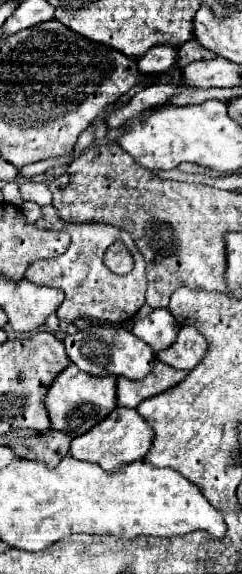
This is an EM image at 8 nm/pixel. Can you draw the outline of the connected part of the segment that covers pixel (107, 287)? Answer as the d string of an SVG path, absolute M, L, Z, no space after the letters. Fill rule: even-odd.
M42 206L42 218L36 222L38 228L42 230L64 230L70 234L72 242L70 248L58 256L58 258L48 258L48 260L36 260L34 264L28 266L26 274L30 282L40 284L40 286L58 286L66 298L58 308L58 318L60 320L76 320L76 318L94 318L102 322L126 322L130 320L144 304L144 294L146 294L146 264L142 252L136 248L132 236L116 226L108 224L68 224L62 222L56 214L54 206ZM114 242L124 242L126 248L134 256L134 270L126 276L118 276L110 272L104 264L104 254L106 248Z

